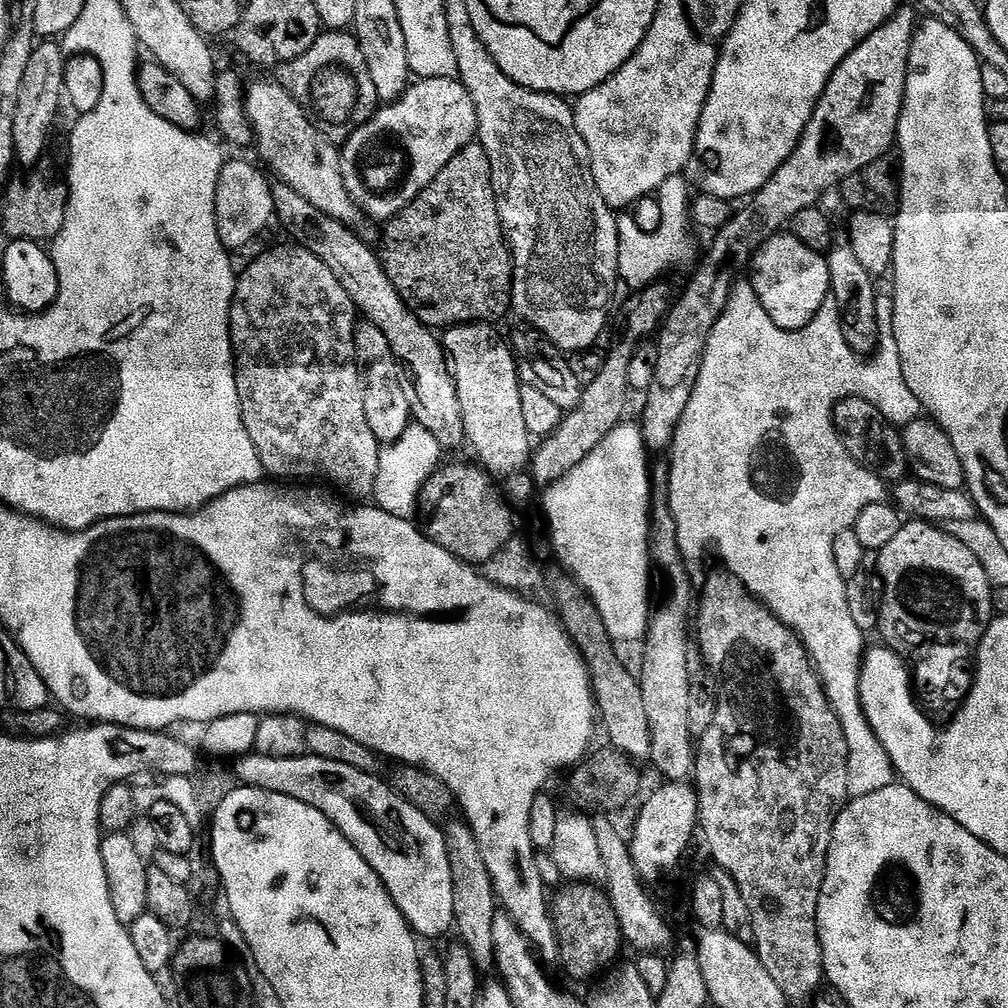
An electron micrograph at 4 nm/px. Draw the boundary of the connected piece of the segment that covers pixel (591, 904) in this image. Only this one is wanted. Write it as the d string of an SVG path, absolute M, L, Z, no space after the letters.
M583 882L567 886L555 900L553 898L550 908L556 934L556 952L560 954L567 976L576 982L586 982L611 967L610 962L622 947L622 937L602 890Z

